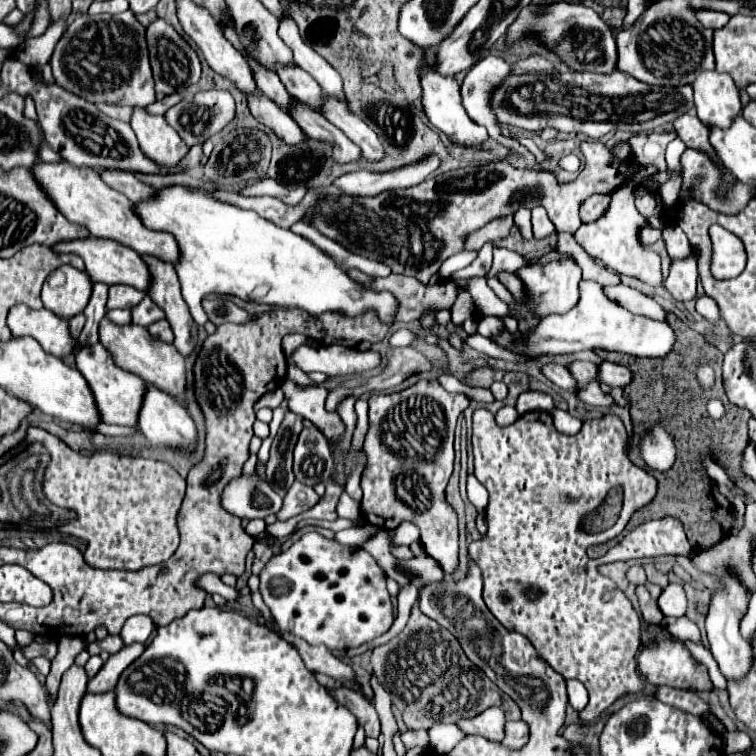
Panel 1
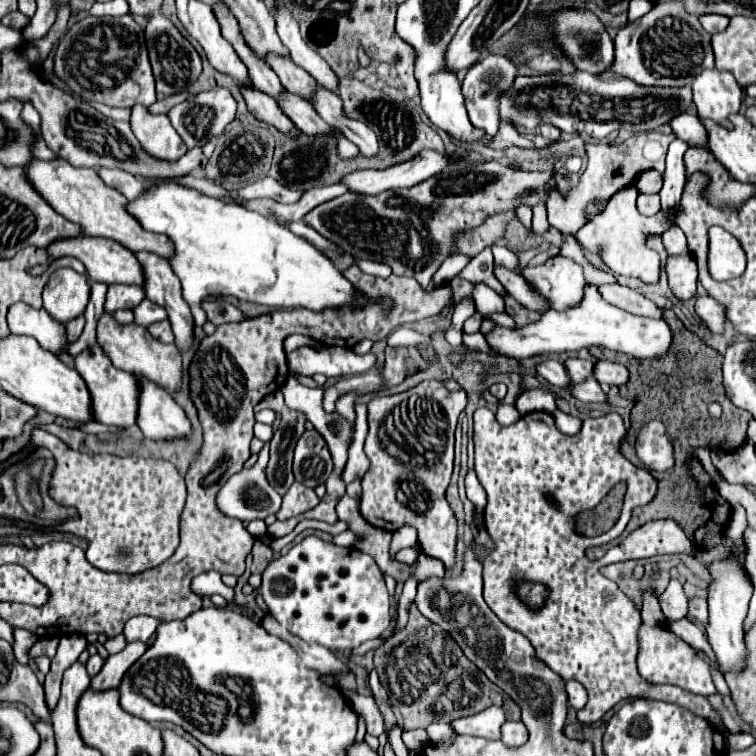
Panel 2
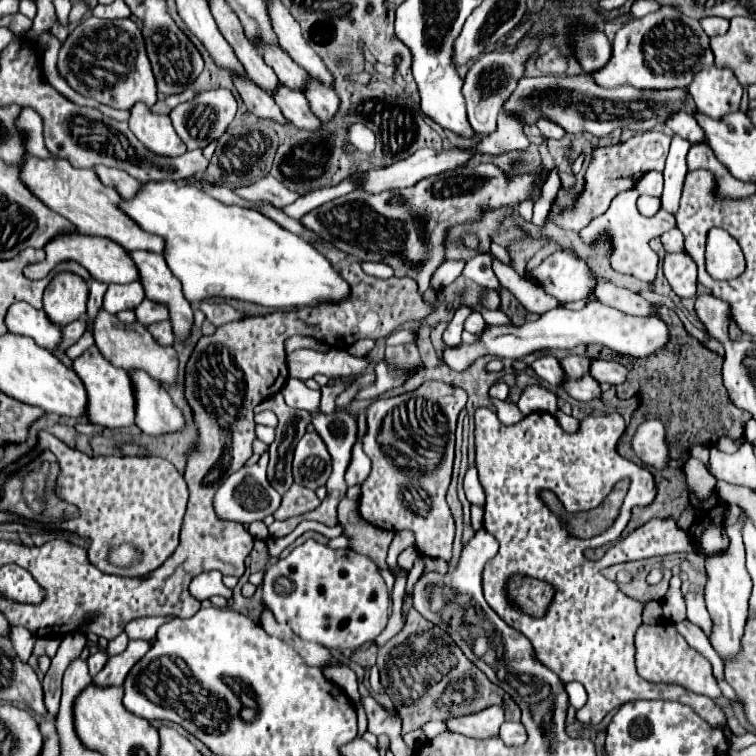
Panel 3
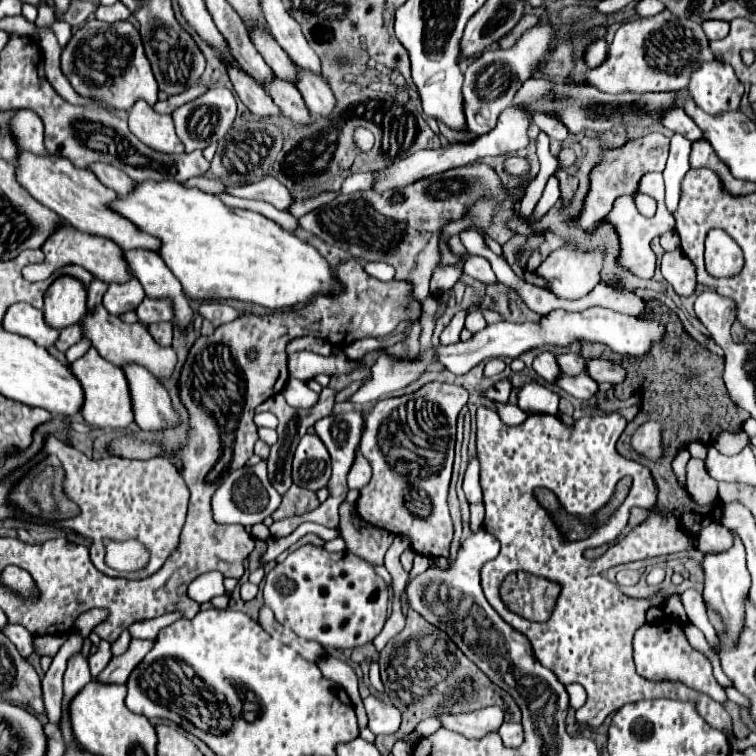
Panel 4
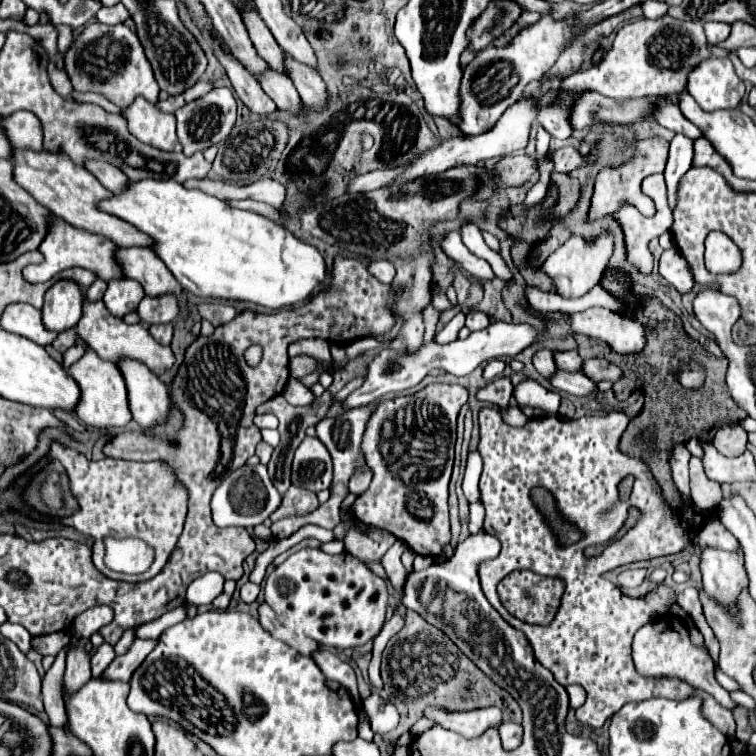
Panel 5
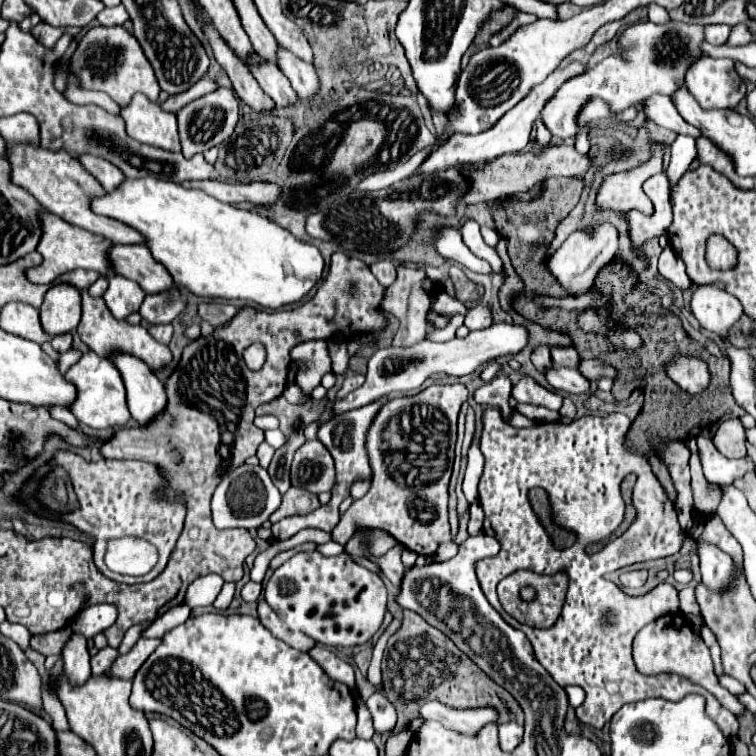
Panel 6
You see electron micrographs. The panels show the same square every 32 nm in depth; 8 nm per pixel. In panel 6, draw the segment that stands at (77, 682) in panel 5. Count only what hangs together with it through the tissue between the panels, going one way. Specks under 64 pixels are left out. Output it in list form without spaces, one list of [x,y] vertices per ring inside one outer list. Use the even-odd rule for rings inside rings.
[[[72,634],[66,642],[66,648],[62,648],[64,656],[64,672],[70,676],[70,682],[82,684],[86,678],[90,678],[90,654],[88,644],[82,634]]]

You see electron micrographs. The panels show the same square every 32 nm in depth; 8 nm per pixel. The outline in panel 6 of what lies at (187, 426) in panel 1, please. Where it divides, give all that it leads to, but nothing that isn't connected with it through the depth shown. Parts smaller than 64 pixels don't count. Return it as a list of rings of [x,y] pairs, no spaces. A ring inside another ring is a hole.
[[[112,352],[108,360],[118,368],[124,380],[132,418],[136,418],[142,426],[148,424],[166,406],[164,384],[156,378],[148,364],[136,356],[128,356],[126,352]]]

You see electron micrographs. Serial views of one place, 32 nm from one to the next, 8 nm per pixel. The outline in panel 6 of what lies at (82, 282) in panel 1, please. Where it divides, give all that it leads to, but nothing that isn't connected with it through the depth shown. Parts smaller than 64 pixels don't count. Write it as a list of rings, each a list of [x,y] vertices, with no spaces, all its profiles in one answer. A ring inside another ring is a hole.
[[[70,284],[52,286],[40,308],[42,330],[50,336],[74,332],[80,322],[80,292]]]

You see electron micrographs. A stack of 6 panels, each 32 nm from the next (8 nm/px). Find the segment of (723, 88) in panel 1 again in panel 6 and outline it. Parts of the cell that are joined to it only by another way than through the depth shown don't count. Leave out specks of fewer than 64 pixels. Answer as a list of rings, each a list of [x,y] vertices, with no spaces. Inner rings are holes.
[[[698,58],[698,62],[690,64],[690,70],[686,70],[684,84],[706,110],[736,108],[746,96],[746,84],[730,58]]]

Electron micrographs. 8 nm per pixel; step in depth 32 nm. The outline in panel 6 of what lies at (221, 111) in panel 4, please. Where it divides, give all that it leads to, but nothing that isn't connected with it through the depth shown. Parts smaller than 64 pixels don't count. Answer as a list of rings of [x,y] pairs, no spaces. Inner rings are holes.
[[[218,88],[216,92],[210,92],[190,104],[186,104],[182,110],[176,112],[176,116],[178,116],[182,154],[184,154],[184,158],[192,158],[194,154],[202,154],[232,136],[232,132],[238,124],[238,98],[234,94],[234,90]]]

